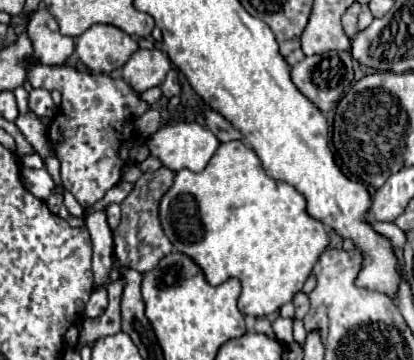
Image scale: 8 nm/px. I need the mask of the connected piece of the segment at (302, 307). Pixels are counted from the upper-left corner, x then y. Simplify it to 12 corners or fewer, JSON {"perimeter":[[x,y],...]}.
{"perimeter":[[298,292],[292,302],[296,306],[294,320],[302,320],[310,308],[308,296]]}

